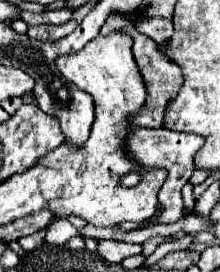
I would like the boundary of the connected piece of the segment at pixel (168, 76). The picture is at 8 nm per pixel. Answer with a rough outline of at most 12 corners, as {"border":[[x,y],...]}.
{"border":[[114,16],[100,34],[134,38],[148,98],[128,128],[160,128],[166,104],[182,84],[180,68],[160,54],[134,22]]}

